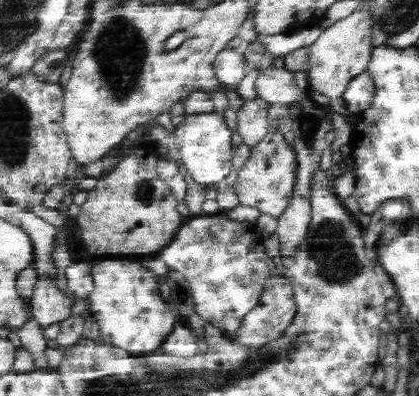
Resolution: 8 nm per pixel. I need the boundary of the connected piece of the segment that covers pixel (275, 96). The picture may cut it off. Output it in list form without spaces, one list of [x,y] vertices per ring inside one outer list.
[[[266,67],[260,69],[255,89],[269,105],[290,105],[304,96],[294,80],[294,73],[286,67]]]

